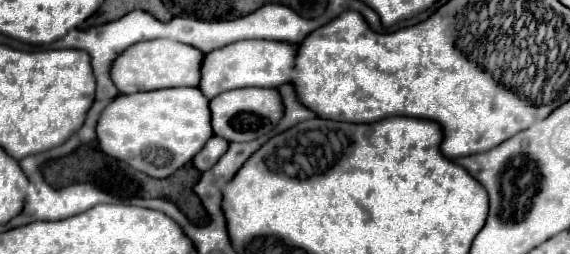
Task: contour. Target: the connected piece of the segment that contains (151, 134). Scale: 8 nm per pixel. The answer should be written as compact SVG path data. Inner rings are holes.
M162 88L162 90L152 90L152 92L120 96L118 100L110 102L98 118L96 136L98 136L100 150L116 160L124 160L138 172L144 172L154 178L166 178L160 174L170 176L172 172L182 168L206 144L206 138L212 136L208 104L210 100L202 98L202 92L198 88Z

